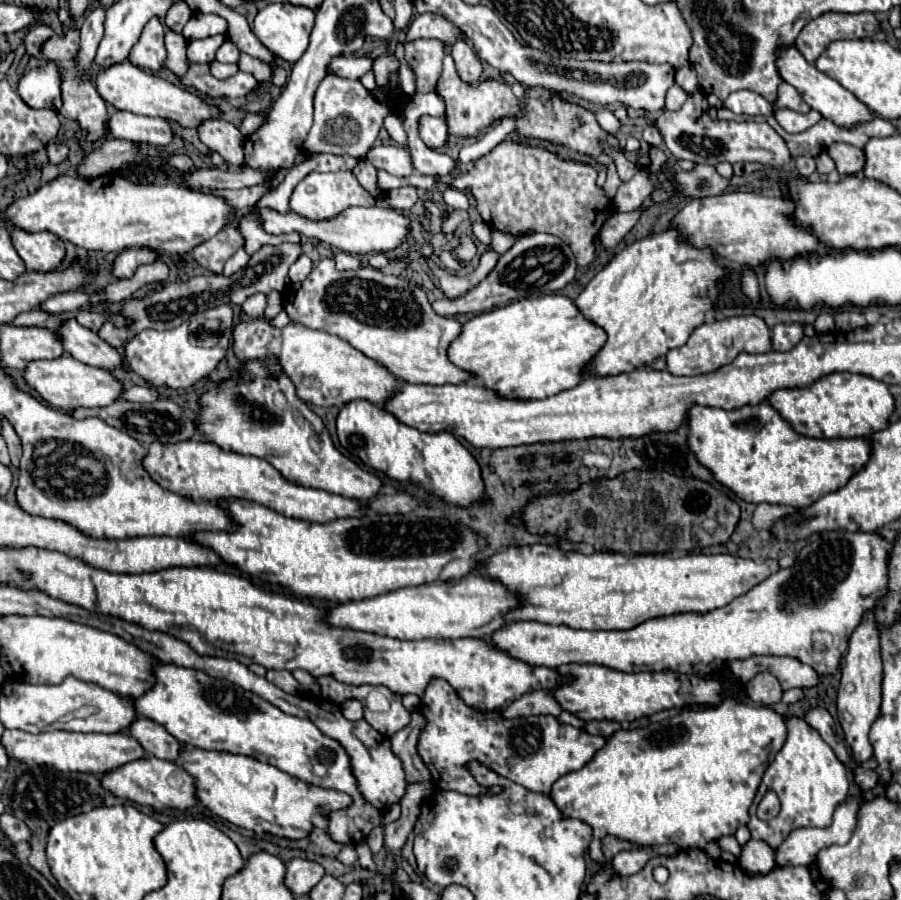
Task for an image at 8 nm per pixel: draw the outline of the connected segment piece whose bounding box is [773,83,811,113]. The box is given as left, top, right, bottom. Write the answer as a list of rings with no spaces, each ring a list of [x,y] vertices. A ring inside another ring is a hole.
[[[785,83],[779,85],[779,93],[777,93],[777,99],[773,103],[773,109],[775,111],[791,109],[791,111],[797,111],[797,113],[809,113],[811,111],[811,107],[801,99],[801,95],[795,91],[795,87],[785,85]]]

